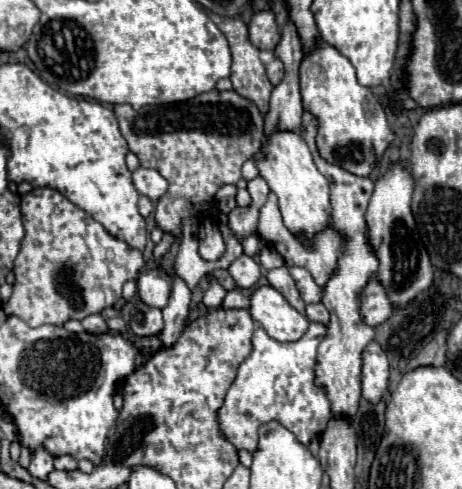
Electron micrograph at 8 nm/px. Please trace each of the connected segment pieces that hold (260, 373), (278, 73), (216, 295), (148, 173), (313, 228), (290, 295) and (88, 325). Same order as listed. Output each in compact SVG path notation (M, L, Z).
M310 322L308 332L294 342L276 342L262 328L254 332L252 354L240 364L238 374L226 394L224 406L220 408L222 434L240 450L256 450L258 426L268 420L278 420L290 432L298 436L302 444L320 436L330 420L330 402L314 384L314 364L318 344L324 340L326 324Z
M274 58L268 66L266 66L266 74L268 74L268 80L276 86L276 84L280 84L280 80L282 80L282 76L284 76L284 66L282 66L282 62L278 60L278 58Z
M210 280L210 288L206 290L206 294L204 294L204 304L206 304L206 308L218 308L220 304L222 304L222 298L226 296L226 290L216 282L216 280Z
M138 168L136 172L132 172L132 184L140 196L150 198L154 204L168 190L168 182L160 176L160 172L156 172L152 168Z
M280 130L264 138L260 152L264 154L262 160L256 160L260 176L266 180L270 190L278 196L278 206L284 218L284 224L292 232L302 232L308 240L316 232L324 230L330 220L330 186L328 180L318 172L312 152L302 138L302 134L292 130Z
M286 266L270 270L266 278L268 278L270 286L274 286L278 292L282 292L282 296L288 300L288 304L292 304L292 308L296 308L300 314L304 314L306 304L300 298L298 290L296 290L296 284L294 284L294 280L292 280L292 276L290 276L290 272L288 272Z
M92 314L92 316L86 316L82 320L82 326L90 332L90 334L104 334L108 328L106 328L106 320L100 316L100 314Z

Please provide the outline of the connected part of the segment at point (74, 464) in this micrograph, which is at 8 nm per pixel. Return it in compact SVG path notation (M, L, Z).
M58 456L54 460L54 468L56 470L76 470L78 468L78 460L72 456Z

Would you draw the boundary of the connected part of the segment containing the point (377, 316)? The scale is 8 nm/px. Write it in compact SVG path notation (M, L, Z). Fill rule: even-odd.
M372 278L364 286L364 296L360 296L360 300L364 300L364 320L368 320L368 324L372 326L382 324L394 312L394 308L386 298L384 288L376 278Z

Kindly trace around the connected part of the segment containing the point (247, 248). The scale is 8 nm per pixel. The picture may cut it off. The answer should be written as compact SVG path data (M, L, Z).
M256 234L244 238L244 242L242 242L242 248L244 248L244 254L246 254L246 256L256 256L256 254L260 254L264 246L266 246L264 240L262 240L260 236L256 236Z

